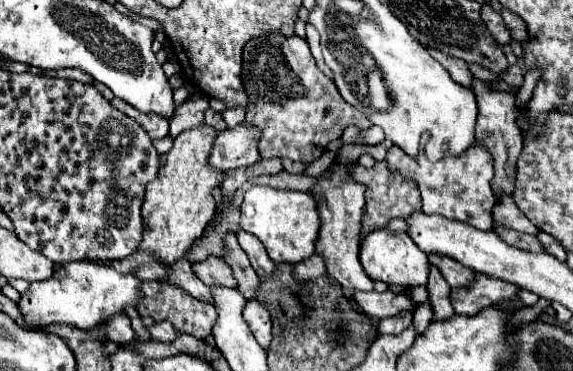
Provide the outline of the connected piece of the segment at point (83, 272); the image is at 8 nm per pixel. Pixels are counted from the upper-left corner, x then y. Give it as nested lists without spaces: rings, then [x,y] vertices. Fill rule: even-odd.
[[[68,262],[56,268],[52,278],[44,282],[32,282],[30,288],[20,294],[18,308],[22,312],[26,328],[70,324],[88,330],[114,314],[124,314],[126,304],[136,306],[140,298],[138,286],[140,280],[134,274],[118,274],[112,266],[94,262]]]

